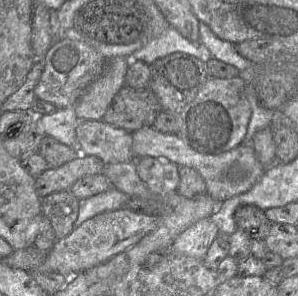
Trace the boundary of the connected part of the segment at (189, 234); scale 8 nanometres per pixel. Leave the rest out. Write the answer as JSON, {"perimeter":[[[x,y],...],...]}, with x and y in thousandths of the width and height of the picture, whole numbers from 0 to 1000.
{"perimeter":[[[708,736],[674,740],[614,780],[567,848],[654,875],[685,875],[732,791],[735,774]]]}

